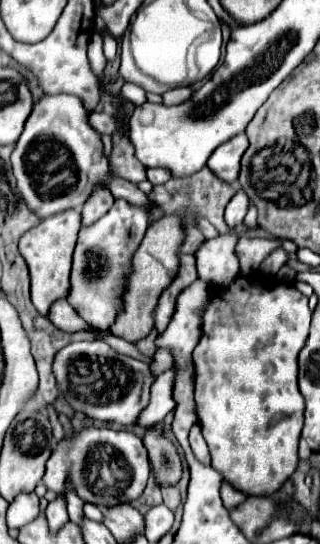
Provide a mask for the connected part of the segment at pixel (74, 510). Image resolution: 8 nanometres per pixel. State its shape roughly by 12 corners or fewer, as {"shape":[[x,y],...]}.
{"shape":[[71,487],[65,499],[69,505],[69,519],[79,523],[83,517],[83,499]]}

